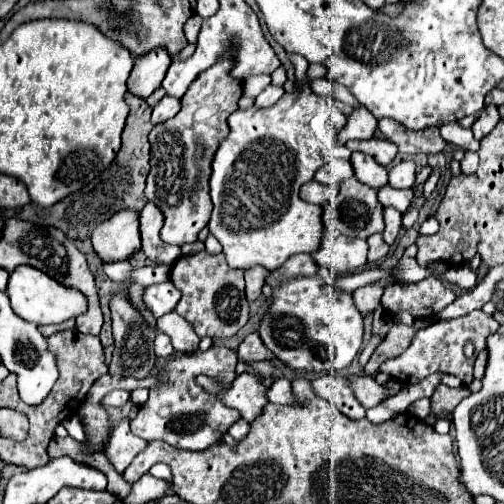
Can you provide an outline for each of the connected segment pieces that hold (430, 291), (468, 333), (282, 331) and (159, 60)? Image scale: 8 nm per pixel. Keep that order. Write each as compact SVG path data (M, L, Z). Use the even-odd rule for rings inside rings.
M428 277L418 283L394 283L384 289L382 307L388 315L414 311L414 319L432 319L456 299L456 293L440 279Z
M474 311L474 313L468 313L464 317L458 317L458 319L444 319L444 321L436 321L432 325L428 325L426 329L420 329L410 347L400 353L398 357L394 359L388 359L380 365L380 371L382 373L388 373L392 379L400 381L402 385L412 385L412 383L418 383L422 381L424 377L436 373L436 371L442 371L442 373L450 373L450 375L458 375L462 379L462 383L472 383L474 375L472 375L472 367L474 367L474 359L476 355L486 347L486 339L488 335L496 333L498 331L498 323L494 321L492 315L486 315L484 311ZM466 341L472 341L476 345L476 353L472 357L466 357L462 347Z
M320 269L320 273L312 277L294 277L284 281L280 287L272 291L272 301L258 325L258 335L268 351L274 353L288 369L304 373L304 371L342 371L348 367L356 353L362 349L362 335L364 335L364 319L354 305L352 293L346 293L336 287L336 277L324 273L328 269Z
M158 47L146 53L144 57L138 57L134 61L134 69L128 77L128 91L136 97L146 99L154 89L160 87L162 77L166 75L166 69L170 67L172 59L166 49Z

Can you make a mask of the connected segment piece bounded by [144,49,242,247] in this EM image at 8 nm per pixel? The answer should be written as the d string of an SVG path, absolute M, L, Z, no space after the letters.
M226 49L218 61L202 71L190 93L182 97L182 109L172 119L154 125L150 131L150 175L146 179L146 197L154 201L164 213L164 227L160 237L168 245L194 243L198 233L206 227L210 219L210 187L208 179L212 173L212 159L220 141L228 135L228 115L238 109L238 99L242 97L242 81L236 81L230 71L234 67L234 53Z

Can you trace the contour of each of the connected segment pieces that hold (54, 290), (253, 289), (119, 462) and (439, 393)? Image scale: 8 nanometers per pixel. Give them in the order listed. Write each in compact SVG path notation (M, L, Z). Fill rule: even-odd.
M20 265L18 269L14 269L10 273L6 293L10 297L12 311L16 315L20 315L22 319L32 321L36 325L62 323L62 321L66 321L70 317L78 317L78 313L86 311L86 297L82 297L76 289L66 289L64 285L58 285L58 281L54 281L46 273L42 273L34 267L28 267L28 265Z
M260 265L256 267L250 267L244 271L244 281L246 281L246 299L248 301L256 301L262 293L262 285L264 285L264 279L266 279L268 271Z
M122 419L110 437L110 445L106 447L106 455L108 461L114 465L114 469L118 473L124 473L124 469L130 465L130 461L136 457L138 451L142 451L148 444L147 441L138 439L132 431L130 431L130 419Z
M438 385L430 397L430 407L432 411L436 413L452 413L452 409L464 399L470 395L470 389L466 385L458 387L458 389L452 389L452 387L446 387L446 385Z

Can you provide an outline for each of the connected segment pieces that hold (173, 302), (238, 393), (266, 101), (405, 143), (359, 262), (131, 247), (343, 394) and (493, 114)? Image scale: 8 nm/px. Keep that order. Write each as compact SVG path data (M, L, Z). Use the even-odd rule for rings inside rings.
M170 281L146 287L146 291L144 291L144 303L156 317L162 317L162 315L174 311L178 301L180 301L180 293Z
M242 373L238 375L230 389L222 389L216 381L210 381L206 375L198 375L198 385L204 389L210 389L212 393L218 393L224 401L224 405L240 411L242 419L252 423L268 403L266 399L266 385L264 381L254 373Z
M270 83L270 85L256 97L256 107L270 107L270 105L274 105L282 95L284 95L284 87L276 87L276 85Z
M382 119L378 123L380 133L398 147L400 155L416 155L416 153L440 153L448 143L440 137L436 127L428 127L422 131L410 131L396 121Z
M338 235L322 239L318 251L312 253L312 257L318 265L324 265L338 275L346 275L366 265L366 253L368 253L368 243L364 239Z
M122 209L92 231L92 247L102 261L124 261L140 251L138 213Z
M322 375L312 381L312 391L320 397L326 399L330 405L334 405L342 415L350 419L364 419L366 409L358 403L358 399L352 393L352 385L344 375Z
M486 105L484 107L484 111L482 111L482 115L476 119L476 123L472 125L472 133L474 133L474 137L480 141L482 137L486 137L496 125L498 125L498 121L500 121L500 115L498 115L498 107L496 105Z

